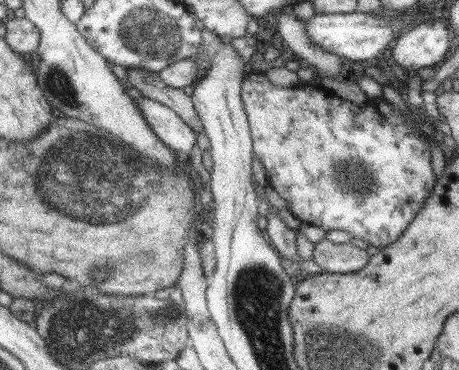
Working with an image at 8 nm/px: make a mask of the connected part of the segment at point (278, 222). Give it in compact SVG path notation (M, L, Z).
M270 211L265 218L267 219L267 226L263 232L267 240L280 257L295 261L299 266L302 259L297 254L295 246L297 230L289 228L273 211Z

